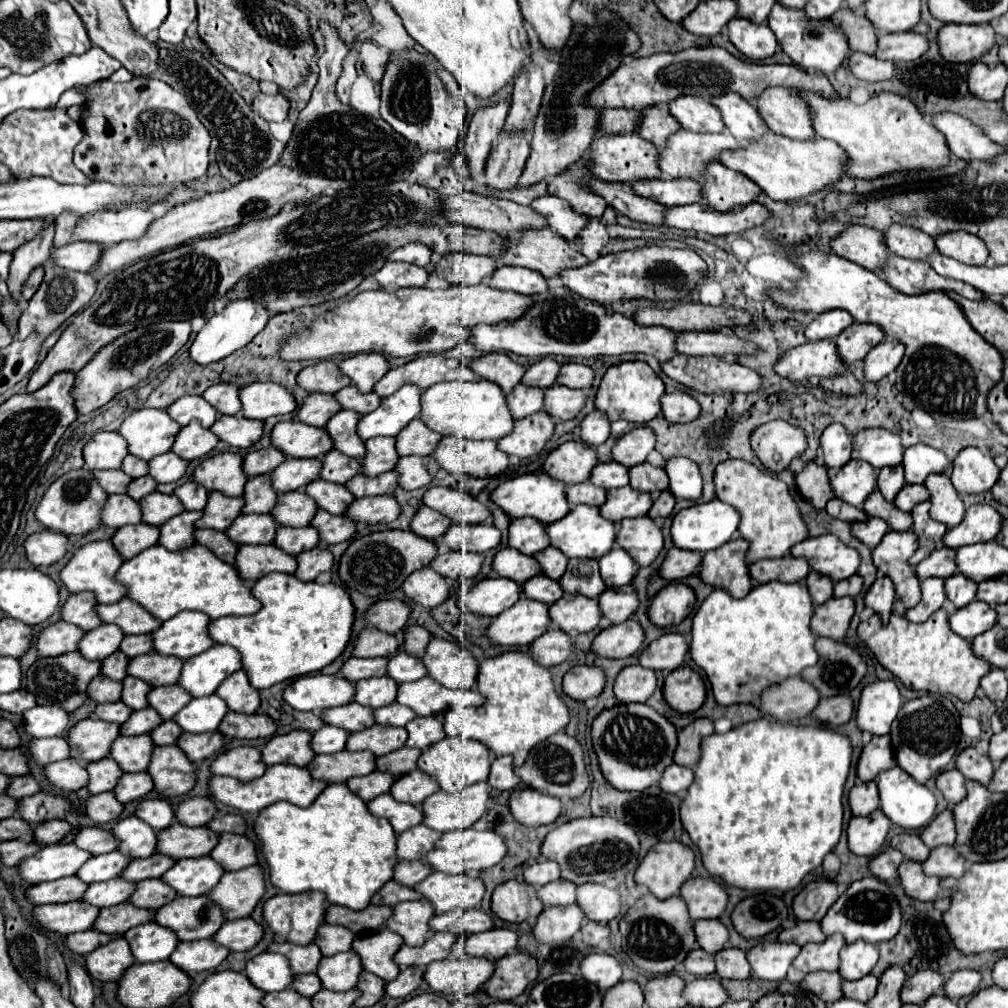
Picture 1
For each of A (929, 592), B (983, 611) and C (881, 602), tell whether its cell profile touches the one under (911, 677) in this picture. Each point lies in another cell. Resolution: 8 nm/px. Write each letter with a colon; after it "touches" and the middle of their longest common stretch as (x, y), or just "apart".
A: touches (920, 622)
B: touches (954, 631)
C: touches (880, 618)

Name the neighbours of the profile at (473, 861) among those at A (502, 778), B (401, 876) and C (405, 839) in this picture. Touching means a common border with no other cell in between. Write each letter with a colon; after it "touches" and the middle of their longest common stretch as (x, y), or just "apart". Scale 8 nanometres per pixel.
A: apart
B: touches (427, 864)
C: touches (432, 847)

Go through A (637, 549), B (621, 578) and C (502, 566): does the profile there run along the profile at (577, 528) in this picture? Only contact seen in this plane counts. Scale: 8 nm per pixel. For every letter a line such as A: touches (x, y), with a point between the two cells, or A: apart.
A: touches (615, 535)
B: touches (606, 553)
C: apart

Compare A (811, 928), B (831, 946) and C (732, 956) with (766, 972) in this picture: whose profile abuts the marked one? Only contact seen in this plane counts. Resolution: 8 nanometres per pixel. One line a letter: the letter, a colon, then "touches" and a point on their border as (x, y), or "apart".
A: touches (790, 942)
B: touches (795, 957)
C: touches (748, 963)

